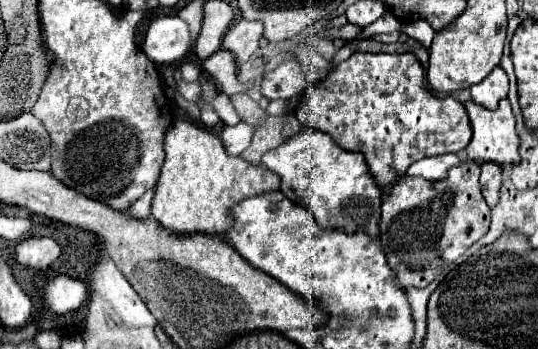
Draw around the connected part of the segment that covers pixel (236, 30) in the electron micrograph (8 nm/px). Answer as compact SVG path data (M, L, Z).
M242 19L226 31L222 47L234 55L236 63L246 63L250 55L258 49L260 37L262 37L262 23Z

